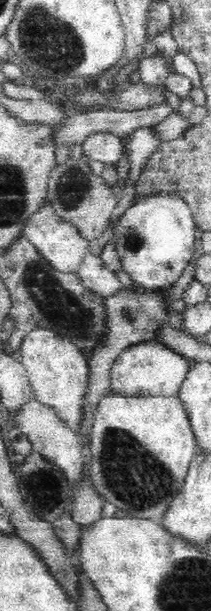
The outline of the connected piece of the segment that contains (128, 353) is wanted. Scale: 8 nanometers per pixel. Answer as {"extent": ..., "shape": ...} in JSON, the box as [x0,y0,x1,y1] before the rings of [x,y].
{"extent":[111,340,189,396],"shape":[[[161,340],[136,342],[116,358],[111,367],[111,385],[118,395],[154,396],[177,394],[189,365],[187,358]]]}

